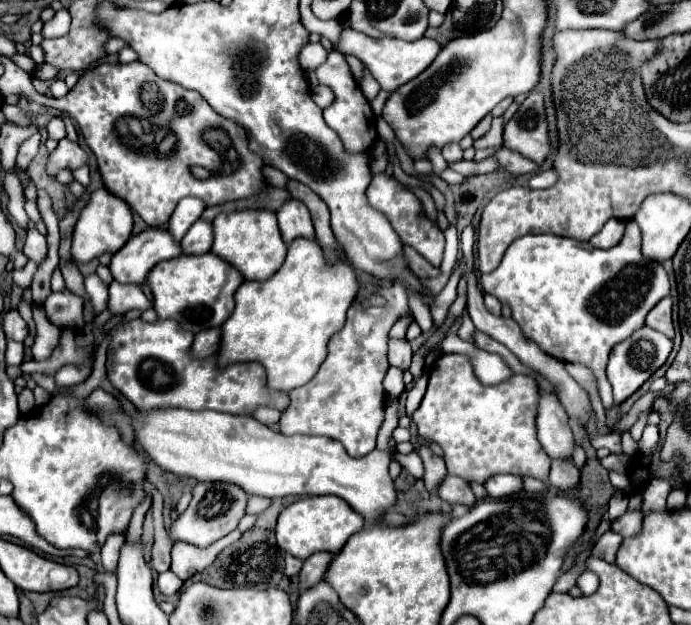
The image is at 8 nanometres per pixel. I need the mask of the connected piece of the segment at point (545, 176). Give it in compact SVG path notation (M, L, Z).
M542 171L542 173L536 173L530 177L528 181L528 187L530 189L546 189L546 187L552 187L556 183L556 171Z

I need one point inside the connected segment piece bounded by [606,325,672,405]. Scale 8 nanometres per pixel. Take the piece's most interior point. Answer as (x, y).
(632, 362)

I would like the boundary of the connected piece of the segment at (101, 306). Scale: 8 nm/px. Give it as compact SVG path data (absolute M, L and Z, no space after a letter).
M90 275L84 281L84 289L88 295L88 301L92 305L92 313L98 315L106 309L106 299L108 299L108 287L98 279L98 275Z

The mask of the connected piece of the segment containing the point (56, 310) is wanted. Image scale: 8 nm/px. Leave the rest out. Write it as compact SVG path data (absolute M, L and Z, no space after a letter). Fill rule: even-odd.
M70 289L50 293L50 297L44 303L44 309L48 313L48 319L58 327L82 329L86 325L84 313L82 313L84 299L72 293Z

